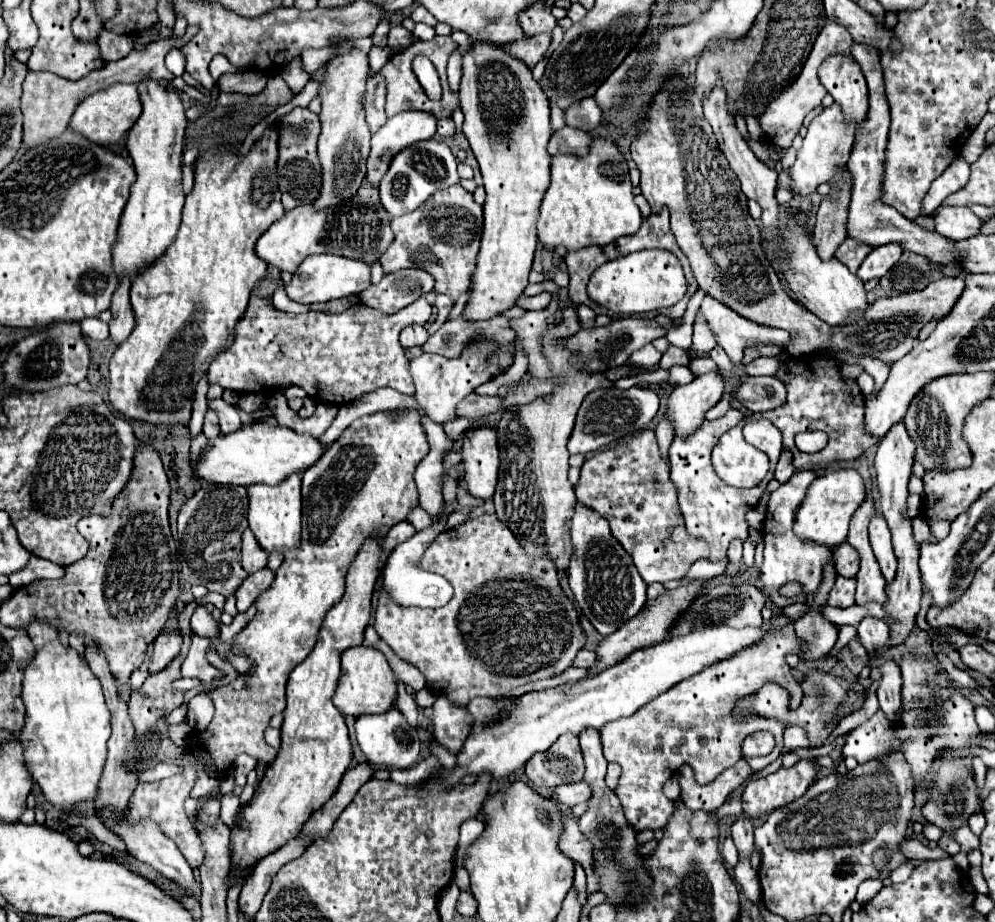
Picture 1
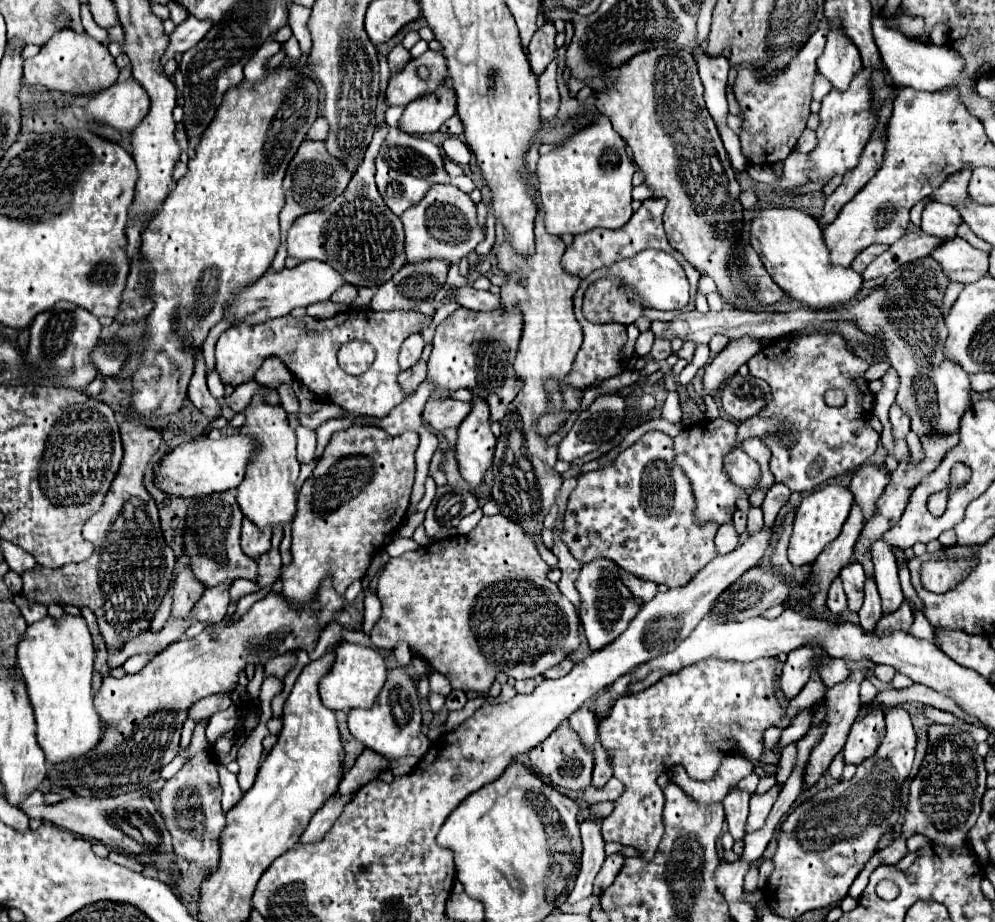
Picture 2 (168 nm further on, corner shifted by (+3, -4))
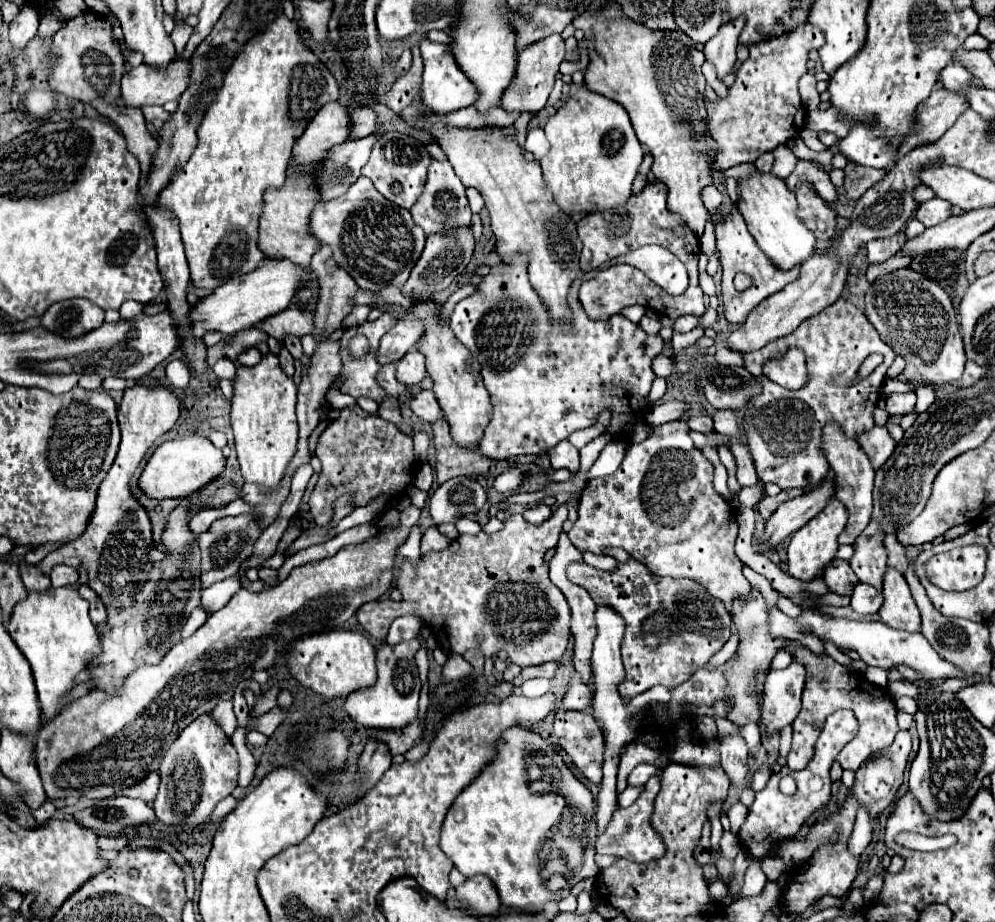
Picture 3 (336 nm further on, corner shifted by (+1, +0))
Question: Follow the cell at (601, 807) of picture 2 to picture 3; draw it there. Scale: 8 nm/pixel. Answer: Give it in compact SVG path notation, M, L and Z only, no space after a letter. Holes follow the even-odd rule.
M643 785L639 787L627 786L622 793L618 794L617 801L619 806L625 808L632 805L643 789Z

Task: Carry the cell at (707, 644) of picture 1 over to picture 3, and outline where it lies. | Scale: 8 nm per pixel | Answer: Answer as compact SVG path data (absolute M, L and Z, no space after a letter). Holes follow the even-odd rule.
M803 610L803 614L797 618L797 622L801 626L813 628L813 632L821 640L833 640L839 648L857 650L861 660L867 666L877 666L877 668L889 670L895 664L905 664L905 666L921 672L931 682L935 682L943 676L947 676L947 678L953 678L953 676L973 678L973 676L977 676L977 674L963 674L959 668L953 668L953 664L947 664L945 660L941 660L941 656L937 656L937 652L931 648L931 644L925 640L925 636L921 632L901 632L901 630L889 628L883 622L857 622L857 620L845 620L845 618L831 618L831 616L817 612L817 610Z

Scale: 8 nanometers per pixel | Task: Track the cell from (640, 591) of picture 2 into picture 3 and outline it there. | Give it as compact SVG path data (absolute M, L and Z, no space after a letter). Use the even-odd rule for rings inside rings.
M583 552L583 560L599 570L613 570L617 566L615 558L611 556L603 556L603 554L593 554L593 552Z

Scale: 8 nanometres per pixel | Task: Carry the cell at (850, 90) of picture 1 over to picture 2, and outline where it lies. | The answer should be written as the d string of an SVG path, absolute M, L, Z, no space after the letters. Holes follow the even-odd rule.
M835 24L831 26L831 36L827 38L825 52L817 60L817 68L839 92L847 90L851 80L863 68L855 46L845 36L839 36L839 28L835 28Z

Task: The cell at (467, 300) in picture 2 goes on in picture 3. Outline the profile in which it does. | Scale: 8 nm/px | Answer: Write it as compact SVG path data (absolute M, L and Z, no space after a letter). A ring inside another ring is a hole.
M403 316L379 342L375 360L383 364L391 364L401 360L407 352L415 350L417 340L421 338L421 332L425 328L419 320L413 320L413 316Z

